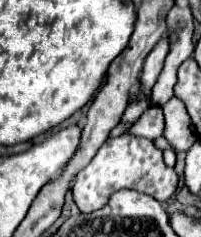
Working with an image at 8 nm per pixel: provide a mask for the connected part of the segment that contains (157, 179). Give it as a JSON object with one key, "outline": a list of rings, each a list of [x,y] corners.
{"outline":[[[125,133],[121,137],[109,137],[105,145],[101,145],[91,163],[75,175],[71,193],[79,211],[91,213],[107,205],[109,197],[119,189],[135,189],[139,193],[155,197],[159,203],[165,203],[175,193],[177,189],[175,185],[177,185],[177,173],[175,169],[169,169],[163,163],[163,151],[157,149],[153,141],[145,137]]]}

